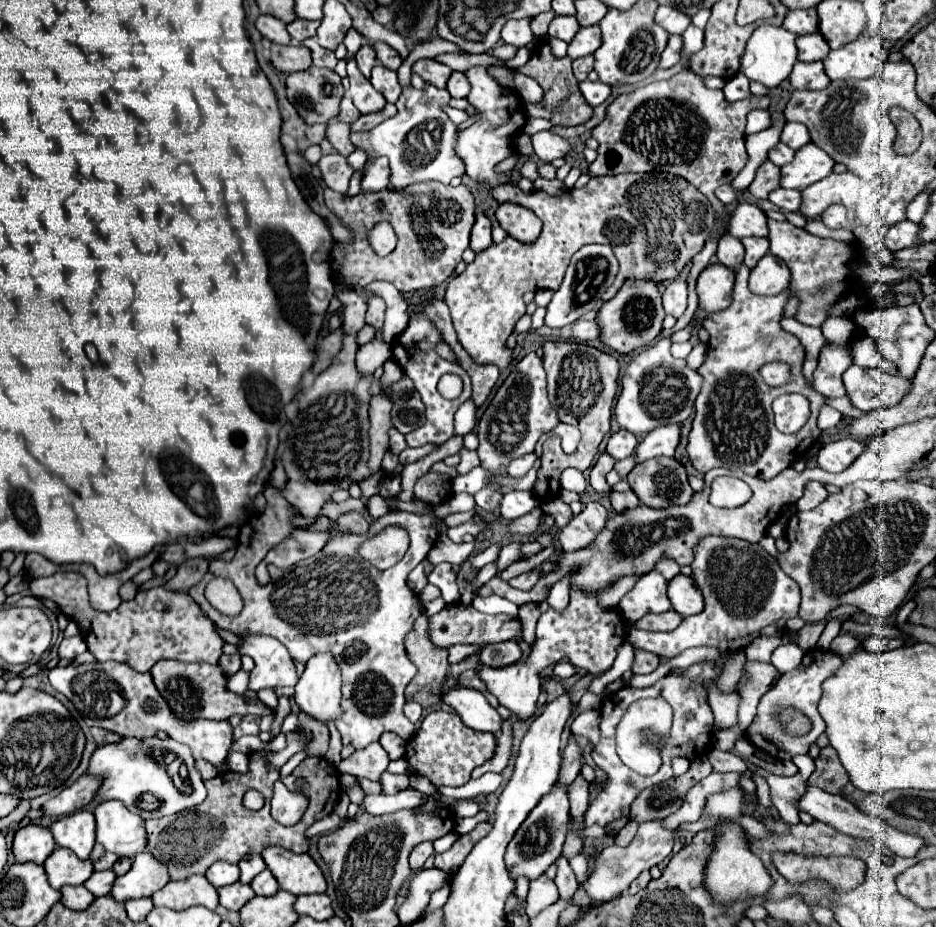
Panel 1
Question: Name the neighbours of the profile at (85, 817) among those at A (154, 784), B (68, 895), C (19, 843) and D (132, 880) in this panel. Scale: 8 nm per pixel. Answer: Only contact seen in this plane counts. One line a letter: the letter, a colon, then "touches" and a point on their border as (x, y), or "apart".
A: apart
B: apart
C: touches (53, 836)
D: apart

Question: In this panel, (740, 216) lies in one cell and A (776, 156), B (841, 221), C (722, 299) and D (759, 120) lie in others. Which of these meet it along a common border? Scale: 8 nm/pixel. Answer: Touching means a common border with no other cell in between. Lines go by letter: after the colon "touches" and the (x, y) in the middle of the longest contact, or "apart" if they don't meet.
A: apart
B: apart
C: apart
D: apart

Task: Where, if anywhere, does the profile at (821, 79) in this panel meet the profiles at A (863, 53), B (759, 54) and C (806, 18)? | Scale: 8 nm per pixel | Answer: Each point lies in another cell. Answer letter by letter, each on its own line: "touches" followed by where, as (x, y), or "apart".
A: touches (825, 71)
B: touches (792, 68)
C: apart

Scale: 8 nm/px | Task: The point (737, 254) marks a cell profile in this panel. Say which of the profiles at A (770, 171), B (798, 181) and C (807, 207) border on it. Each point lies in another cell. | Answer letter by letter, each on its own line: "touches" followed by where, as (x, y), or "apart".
A: apart
B: apart
C: apart

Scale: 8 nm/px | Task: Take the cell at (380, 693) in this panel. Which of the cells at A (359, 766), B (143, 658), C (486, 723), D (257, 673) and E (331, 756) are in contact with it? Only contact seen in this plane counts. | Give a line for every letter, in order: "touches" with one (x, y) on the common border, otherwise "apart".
A: touches (367, 746)
B: touches (201, 609)
C: apart
D: touches (273, 638)
E: touches (339, 734)

